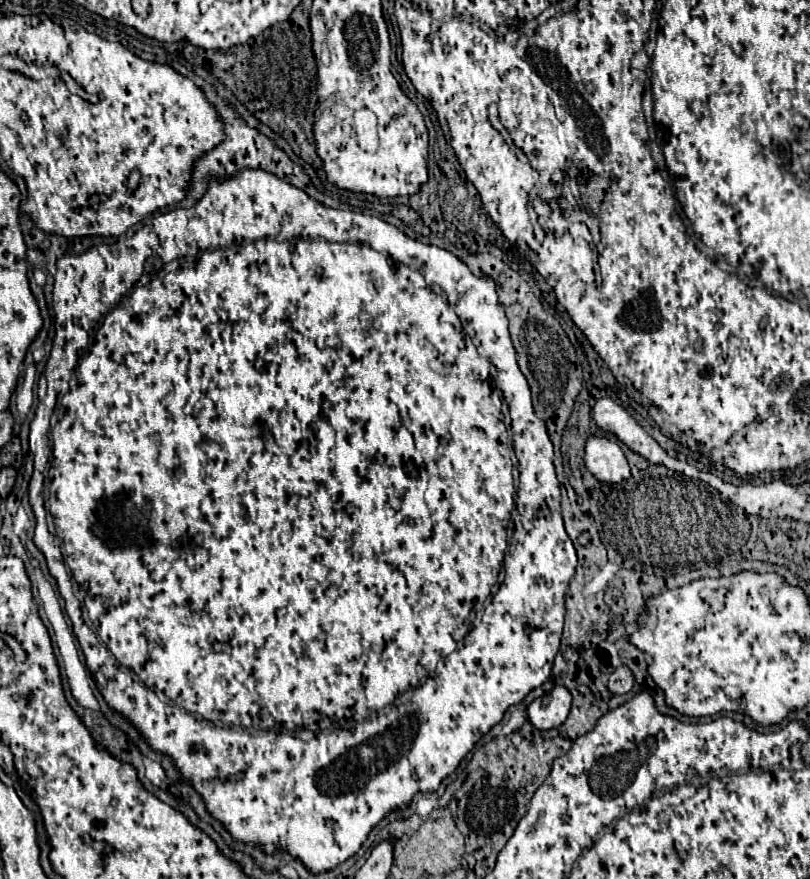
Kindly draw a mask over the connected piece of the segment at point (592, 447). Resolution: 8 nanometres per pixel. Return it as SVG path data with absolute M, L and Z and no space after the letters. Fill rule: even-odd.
M591 436L585 444L585 468L599 480L621 484L629 478L629 464L617 442Z

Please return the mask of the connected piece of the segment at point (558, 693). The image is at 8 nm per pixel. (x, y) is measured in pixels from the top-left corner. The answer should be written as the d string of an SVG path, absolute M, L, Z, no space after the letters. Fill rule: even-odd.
M555 686L547 696L533 700L527 712L535 728L551 730L565 722L569 708L571 708L571 692L565 686Z

